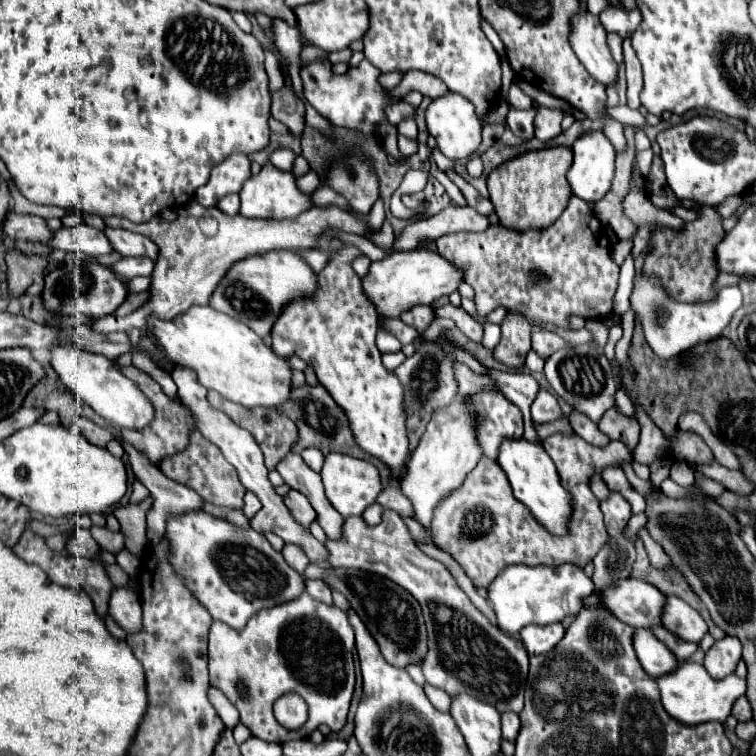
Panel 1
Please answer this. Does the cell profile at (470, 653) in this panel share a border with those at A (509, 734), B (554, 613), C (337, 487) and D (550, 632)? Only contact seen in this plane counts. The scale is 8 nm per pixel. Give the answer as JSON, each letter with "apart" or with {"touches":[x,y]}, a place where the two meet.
{"A":{"touches":[509,711]},"B":{"touches":[504,632]},"C":{"touches":[353,515]},"D":{"touches":[524,647]}}

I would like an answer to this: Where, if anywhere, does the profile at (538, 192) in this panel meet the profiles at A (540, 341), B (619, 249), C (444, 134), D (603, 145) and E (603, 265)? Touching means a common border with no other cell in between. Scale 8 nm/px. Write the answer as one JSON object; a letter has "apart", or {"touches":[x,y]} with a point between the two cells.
{"A":"apart","B":"apart","C":"apart","D":{"touches":[568,170]},"E":{"touches":[537,228]}}

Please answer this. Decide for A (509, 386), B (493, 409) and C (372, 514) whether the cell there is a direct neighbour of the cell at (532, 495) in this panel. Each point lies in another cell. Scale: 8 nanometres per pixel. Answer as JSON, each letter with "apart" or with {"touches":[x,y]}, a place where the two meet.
{"A":{"touches":[531,441]},"B":{"touches":[501,443]},"C":"apart"}

